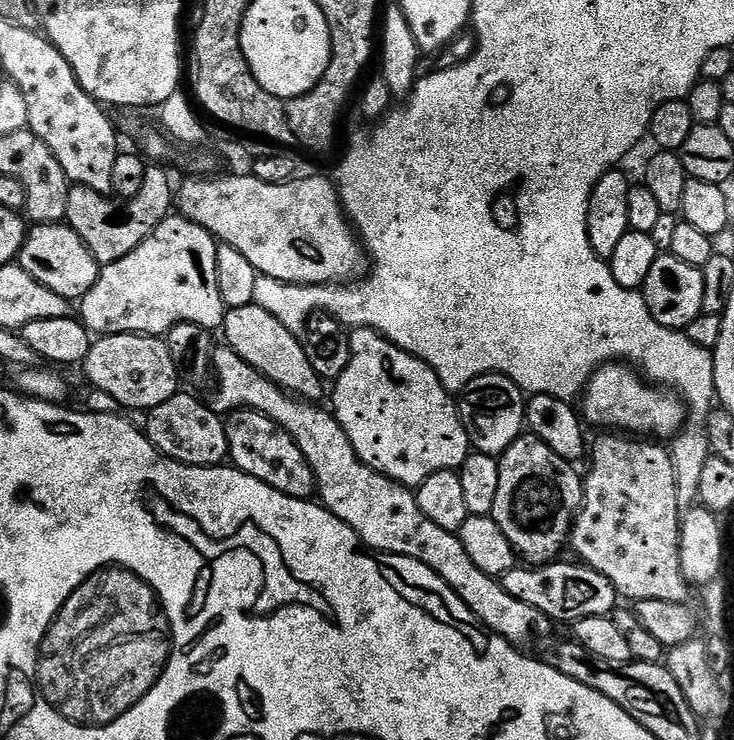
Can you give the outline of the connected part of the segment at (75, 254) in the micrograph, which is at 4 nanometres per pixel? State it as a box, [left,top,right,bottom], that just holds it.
[18,222,101,302]

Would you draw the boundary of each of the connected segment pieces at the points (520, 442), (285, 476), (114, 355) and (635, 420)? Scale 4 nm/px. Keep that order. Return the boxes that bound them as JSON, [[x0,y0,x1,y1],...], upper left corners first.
[[491,434,584,566],[224,410,317,500],[82,334,182,410],[582,362,686,438]]

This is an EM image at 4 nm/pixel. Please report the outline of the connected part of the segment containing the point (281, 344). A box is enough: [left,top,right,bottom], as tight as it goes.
[222,302,326,402]

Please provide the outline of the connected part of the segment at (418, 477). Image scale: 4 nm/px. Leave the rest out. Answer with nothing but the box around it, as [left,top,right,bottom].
[330,328,470,486]

